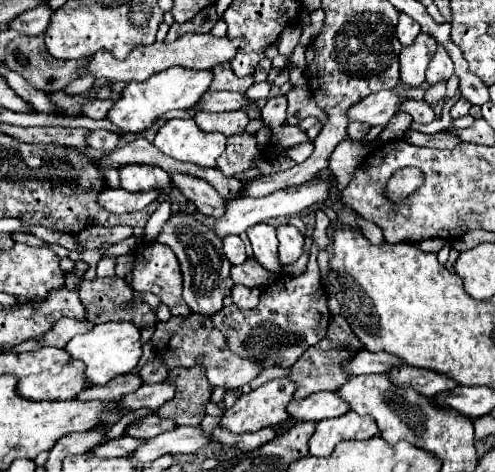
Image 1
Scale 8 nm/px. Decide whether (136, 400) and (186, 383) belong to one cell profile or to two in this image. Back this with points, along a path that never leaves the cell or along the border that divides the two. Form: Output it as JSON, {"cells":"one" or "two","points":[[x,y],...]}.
{"cells":"two","points":[[158,412],[161,405],[170,401],[176,393],[176,386],[167,380]]}

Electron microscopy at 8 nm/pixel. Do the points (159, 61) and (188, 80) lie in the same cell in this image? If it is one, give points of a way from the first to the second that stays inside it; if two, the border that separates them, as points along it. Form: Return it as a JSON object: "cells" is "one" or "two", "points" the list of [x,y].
{"cells":"two","points":[[128,84],[130,82],[146,81],[149,77],[176,66],[197,71],[211,70]]}

